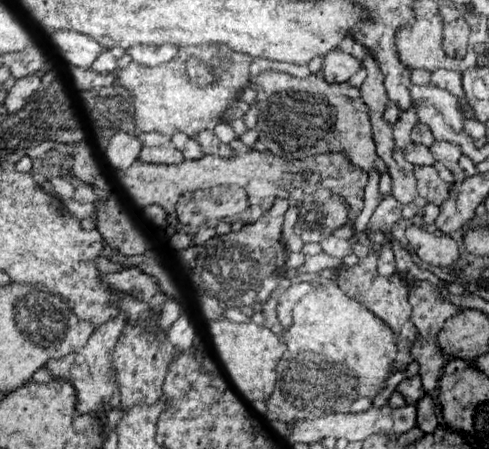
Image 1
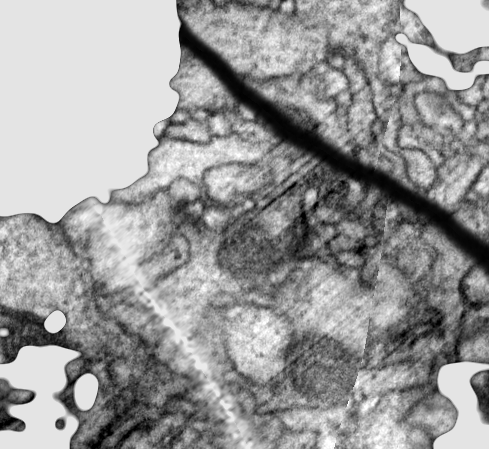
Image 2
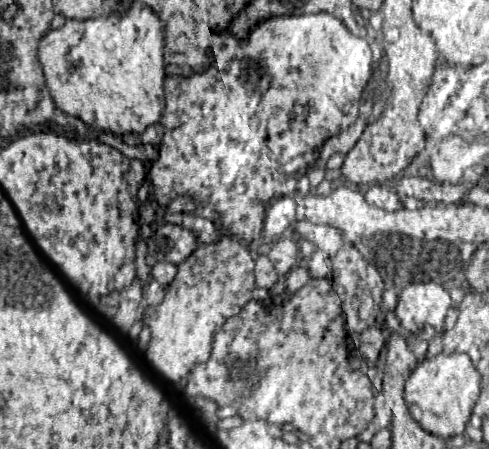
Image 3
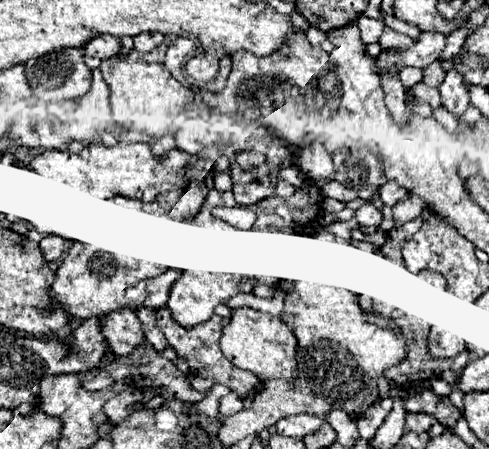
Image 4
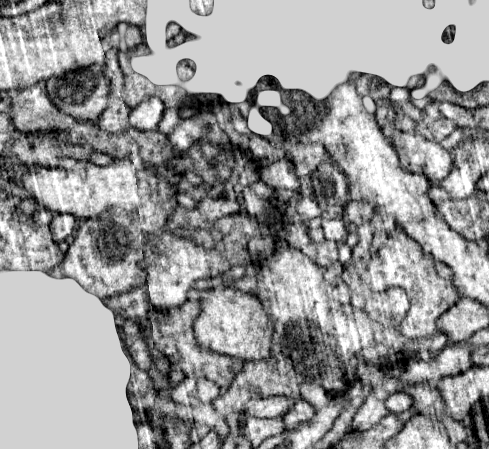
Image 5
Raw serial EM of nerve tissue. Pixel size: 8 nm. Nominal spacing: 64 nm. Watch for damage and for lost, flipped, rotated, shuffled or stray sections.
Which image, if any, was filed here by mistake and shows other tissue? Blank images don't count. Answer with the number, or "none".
3

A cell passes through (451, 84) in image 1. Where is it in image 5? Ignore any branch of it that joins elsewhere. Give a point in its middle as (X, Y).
(376, 83)

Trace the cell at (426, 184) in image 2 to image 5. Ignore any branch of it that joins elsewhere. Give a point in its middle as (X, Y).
(418, 155)

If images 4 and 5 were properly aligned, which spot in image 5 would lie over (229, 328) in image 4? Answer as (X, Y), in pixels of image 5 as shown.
(207, 311)

